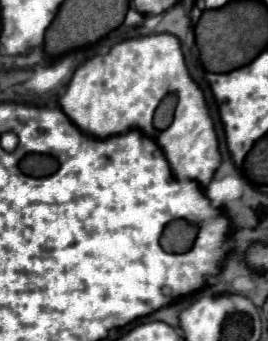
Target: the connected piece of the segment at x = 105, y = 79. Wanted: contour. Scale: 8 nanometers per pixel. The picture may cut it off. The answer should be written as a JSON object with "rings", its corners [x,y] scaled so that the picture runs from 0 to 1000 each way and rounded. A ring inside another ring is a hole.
{"rings":[[[604,94],[485,111],[425,129],[388,164],[366,158],[328,170],[276,211],[246,276],[224,287],[224,317],[306,387],[358,405],[403,405],[493,375],[530,381],[597,422],[649,516],[672,528],[731,528],[746,545],[776,545],[821,481],[813,405],[761,270],[716,235],[672,147],[672,117],[649,100]],[[627,270],[664,282],[649,358],[619,381],[590,387],[560,346]]]}

